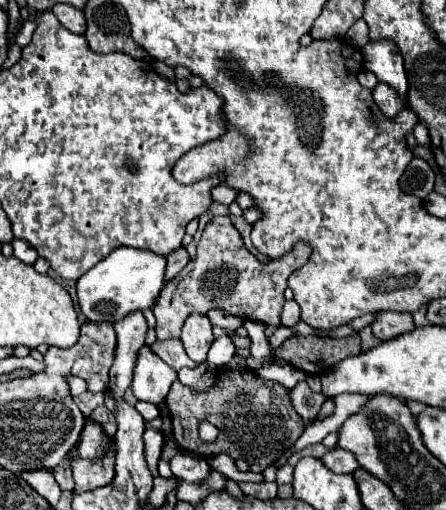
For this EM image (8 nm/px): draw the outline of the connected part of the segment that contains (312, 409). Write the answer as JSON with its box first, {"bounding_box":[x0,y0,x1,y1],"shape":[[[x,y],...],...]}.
{"bounding_box":[290,382,326,422],"shape":[[[300,382],[300,384],[290,392],[290,398],[292,398],[294,410],[304,418],[304,422],[316,420],[318,414],[320,414],[320,406],[322,406],[322,402],[326,400],[322,394],[312,392],[306,382]]]}

